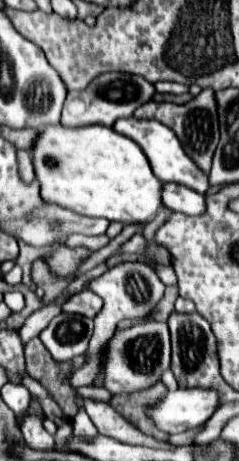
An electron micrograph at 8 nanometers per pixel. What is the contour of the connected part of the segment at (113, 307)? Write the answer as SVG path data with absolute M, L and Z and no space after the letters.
M123 261L123 263L115 265L115 267L111 267L101 277L93 279L89 283L89 289L93 293L97 293L103 299L105 305L103 305L101 313L95 317L95 331L93 331L93 337L91 337L91 343L89 343L89 349L87 349L87 363L81 369L73 371L73 375L71 375L71 385L73 387L81 387L81 385L91 385L93 383L93 377L97 377L97 373L101 369L103 347L107 345L111 335L114 335L117 323L121 319L147 317L153 311L153 307L159 303L159 299L163 297L165 285L157 277L155 269L151 269L147 263Z

